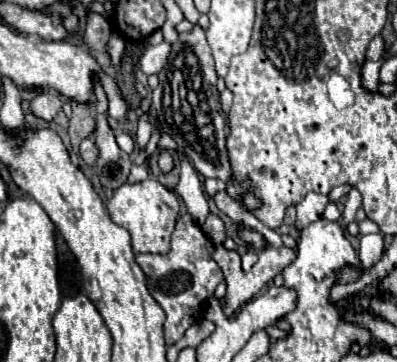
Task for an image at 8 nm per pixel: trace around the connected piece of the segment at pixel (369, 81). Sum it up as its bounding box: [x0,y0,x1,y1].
[362,61,380,93]

